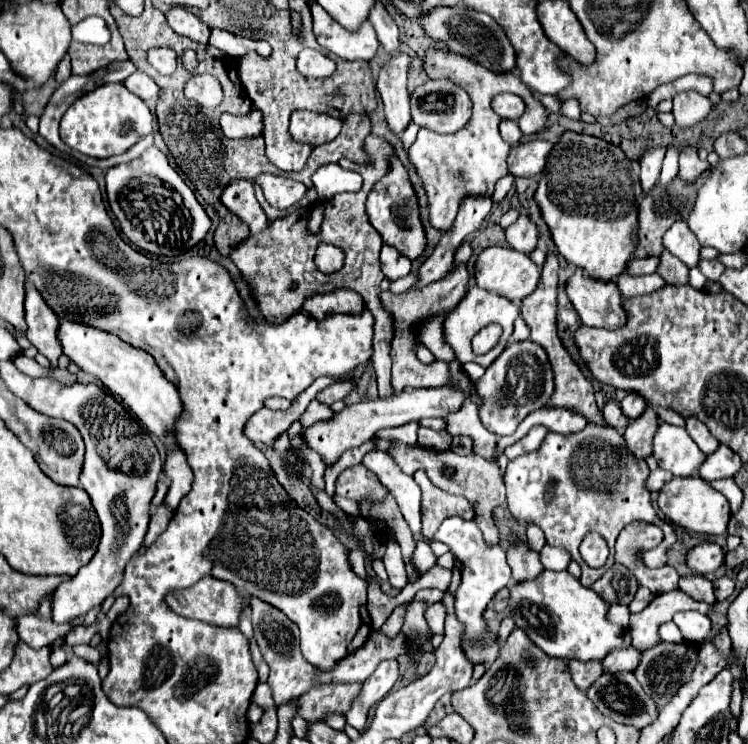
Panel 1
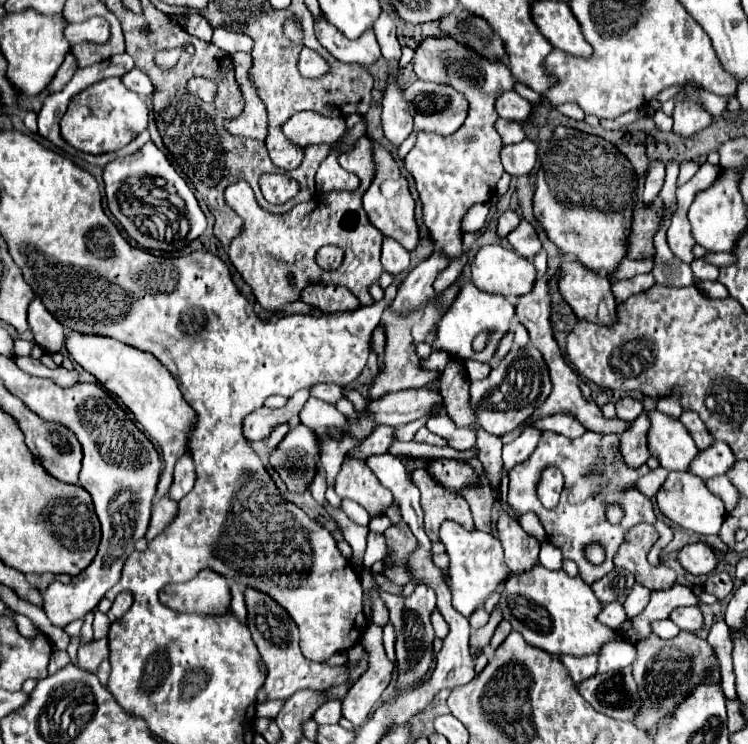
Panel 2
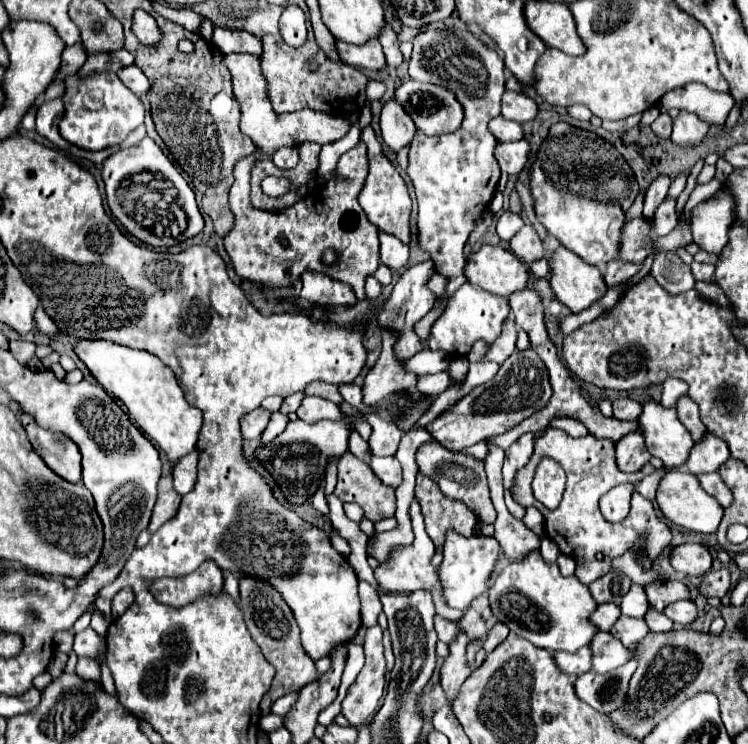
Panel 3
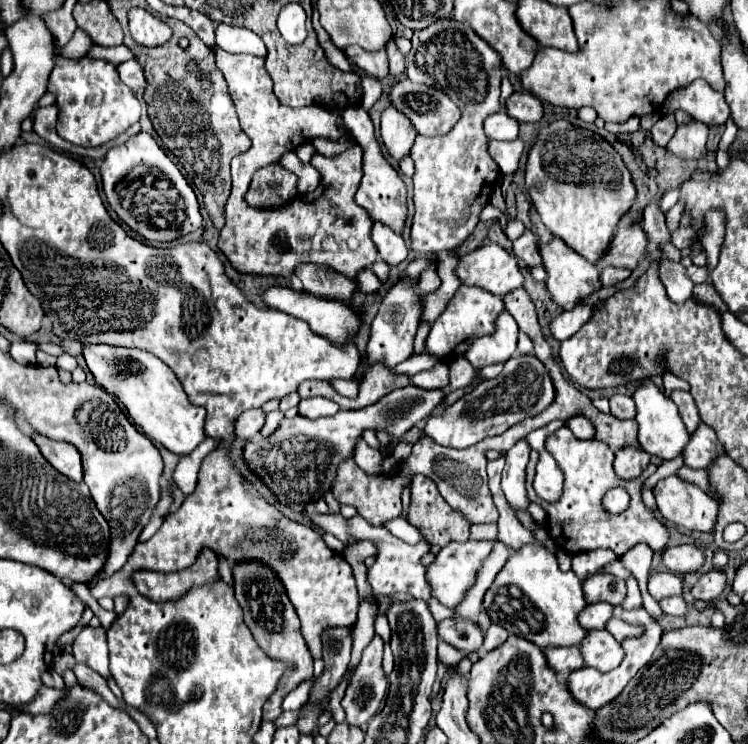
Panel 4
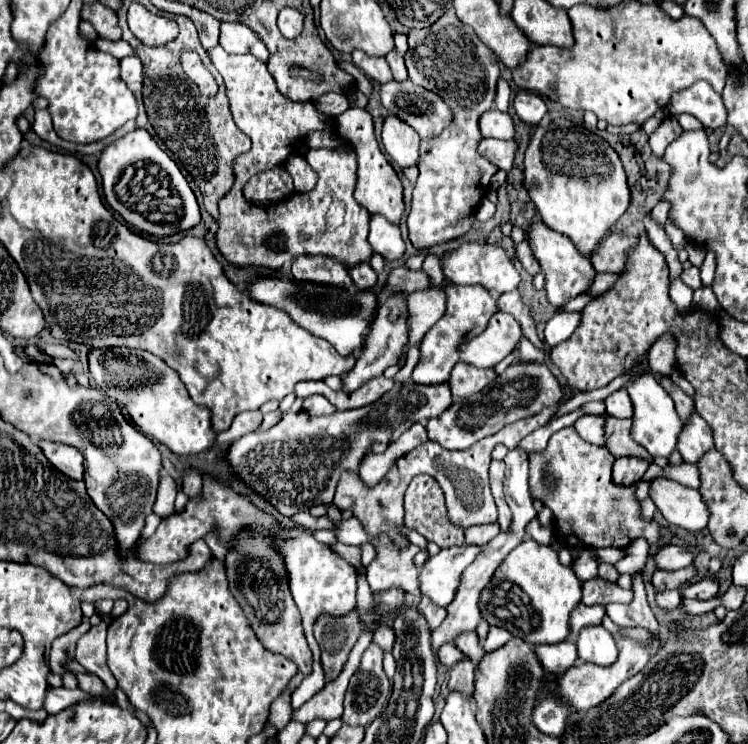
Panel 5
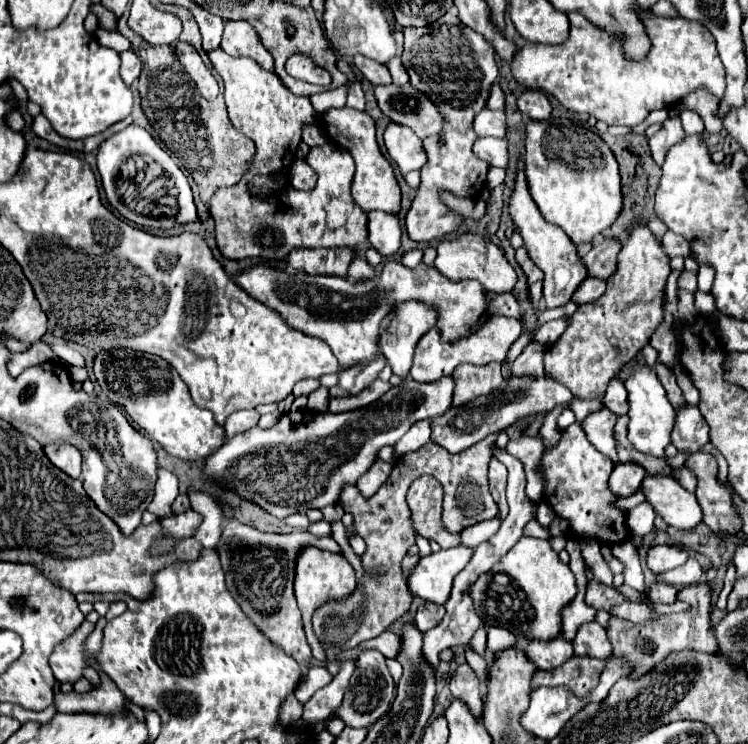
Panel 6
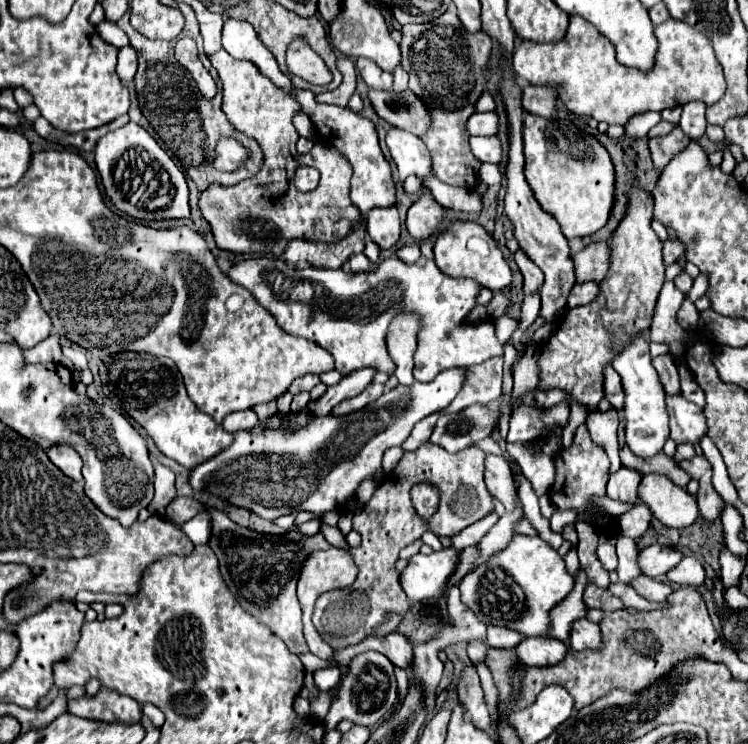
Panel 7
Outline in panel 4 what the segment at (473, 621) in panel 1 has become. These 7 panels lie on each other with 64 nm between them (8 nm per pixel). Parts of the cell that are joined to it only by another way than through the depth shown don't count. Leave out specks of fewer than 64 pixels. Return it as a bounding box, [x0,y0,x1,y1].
[426,540,494,606]

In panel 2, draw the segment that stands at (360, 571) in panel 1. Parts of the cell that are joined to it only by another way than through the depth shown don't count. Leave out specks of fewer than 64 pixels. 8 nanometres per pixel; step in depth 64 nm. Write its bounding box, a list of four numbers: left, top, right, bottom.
[324,501,369,569]

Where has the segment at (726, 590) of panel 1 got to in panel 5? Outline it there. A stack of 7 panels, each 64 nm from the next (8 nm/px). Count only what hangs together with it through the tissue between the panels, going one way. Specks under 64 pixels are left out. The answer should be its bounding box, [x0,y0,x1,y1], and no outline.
[682,574,720,600]

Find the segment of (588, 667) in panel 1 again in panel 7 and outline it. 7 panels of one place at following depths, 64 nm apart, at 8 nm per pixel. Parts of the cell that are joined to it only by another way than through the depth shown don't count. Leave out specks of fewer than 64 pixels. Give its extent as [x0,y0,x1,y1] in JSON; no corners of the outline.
[516,638,568,666]

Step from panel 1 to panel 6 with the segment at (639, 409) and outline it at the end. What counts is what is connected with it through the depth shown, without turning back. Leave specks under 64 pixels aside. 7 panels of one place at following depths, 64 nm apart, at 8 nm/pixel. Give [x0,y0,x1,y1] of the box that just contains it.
[602,378,628,416]

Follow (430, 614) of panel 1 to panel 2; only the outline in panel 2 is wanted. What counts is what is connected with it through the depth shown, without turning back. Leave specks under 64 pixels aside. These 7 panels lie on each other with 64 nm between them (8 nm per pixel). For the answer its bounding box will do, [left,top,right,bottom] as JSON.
[432,608,448,638]

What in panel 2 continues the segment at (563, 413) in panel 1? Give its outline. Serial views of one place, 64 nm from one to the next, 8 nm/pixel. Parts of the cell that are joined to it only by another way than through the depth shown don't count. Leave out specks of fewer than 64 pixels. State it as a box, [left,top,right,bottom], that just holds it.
[528,414,586,438]

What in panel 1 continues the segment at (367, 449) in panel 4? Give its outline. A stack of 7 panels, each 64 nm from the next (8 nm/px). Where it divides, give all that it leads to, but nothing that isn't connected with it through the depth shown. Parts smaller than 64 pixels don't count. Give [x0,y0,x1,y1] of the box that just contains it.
[300,400,332,428]

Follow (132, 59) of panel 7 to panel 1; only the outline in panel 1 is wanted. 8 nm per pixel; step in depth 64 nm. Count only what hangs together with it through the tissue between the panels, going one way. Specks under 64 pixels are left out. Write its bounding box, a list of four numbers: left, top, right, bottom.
[124,70,158,104]

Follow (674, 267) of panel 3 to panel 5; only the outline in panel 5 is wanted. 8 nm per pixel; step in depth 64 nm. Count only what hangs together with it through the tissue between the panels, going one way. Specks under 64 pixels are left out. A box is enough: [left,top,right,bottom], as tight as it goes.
[670,276,694,310]

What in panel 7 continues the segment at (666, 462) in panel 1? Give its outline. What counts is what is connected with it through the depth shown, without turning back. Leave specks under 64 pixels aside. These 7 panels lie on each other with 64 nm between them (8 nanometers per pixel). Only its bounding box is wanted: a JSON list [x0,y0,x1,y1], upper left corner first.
[612,336,670,458]

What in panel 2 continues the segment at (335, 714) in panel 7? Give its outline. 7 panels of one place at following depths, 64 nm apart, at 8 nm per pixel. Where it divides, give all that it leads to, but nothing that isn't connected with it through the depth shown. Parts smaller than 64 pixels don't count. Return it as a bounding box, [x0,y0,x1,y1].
[342,626,394,728]

